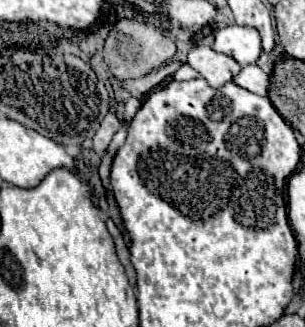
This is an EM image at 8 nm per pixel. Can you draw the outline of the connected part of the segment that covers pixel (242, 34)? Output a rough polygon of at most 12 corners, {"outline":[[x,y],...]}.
{"outline":[[227,25],[213,49],[241,67],[261,55],[261,37],[251,27]]}

